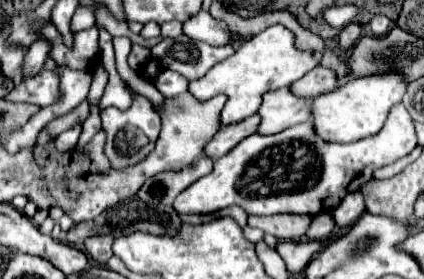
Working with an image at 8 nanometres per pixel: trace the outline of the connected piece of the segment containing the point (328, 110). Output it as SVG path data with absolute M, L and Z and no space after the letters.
M391 73L353 79L347 85L313 99L313 129L327 143L353 143L363 137L369 137L383 127L389 107L403 99L405 87L405 77Z

